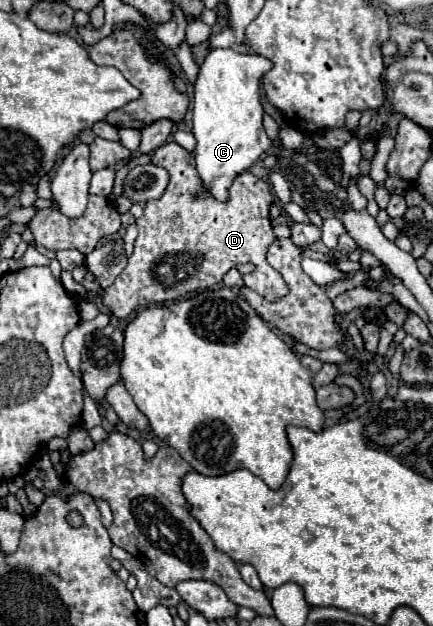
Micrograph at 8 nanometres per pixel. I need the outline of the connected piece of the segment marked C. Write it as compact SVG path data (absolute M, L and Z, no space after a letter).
M212 49L204 63L200 65L198 79L194 83L194 137L198 141L194 149L196 157L196 169L204 181L204 187L218 199L228 199L228 187L232 185L234 177L242 171L246 171L270 145L272 141L266 137L262 127L264 107L260 103L260 81L264 73L272 69L272 61L266 57L260 57L258 53L240 53L232 49Z

